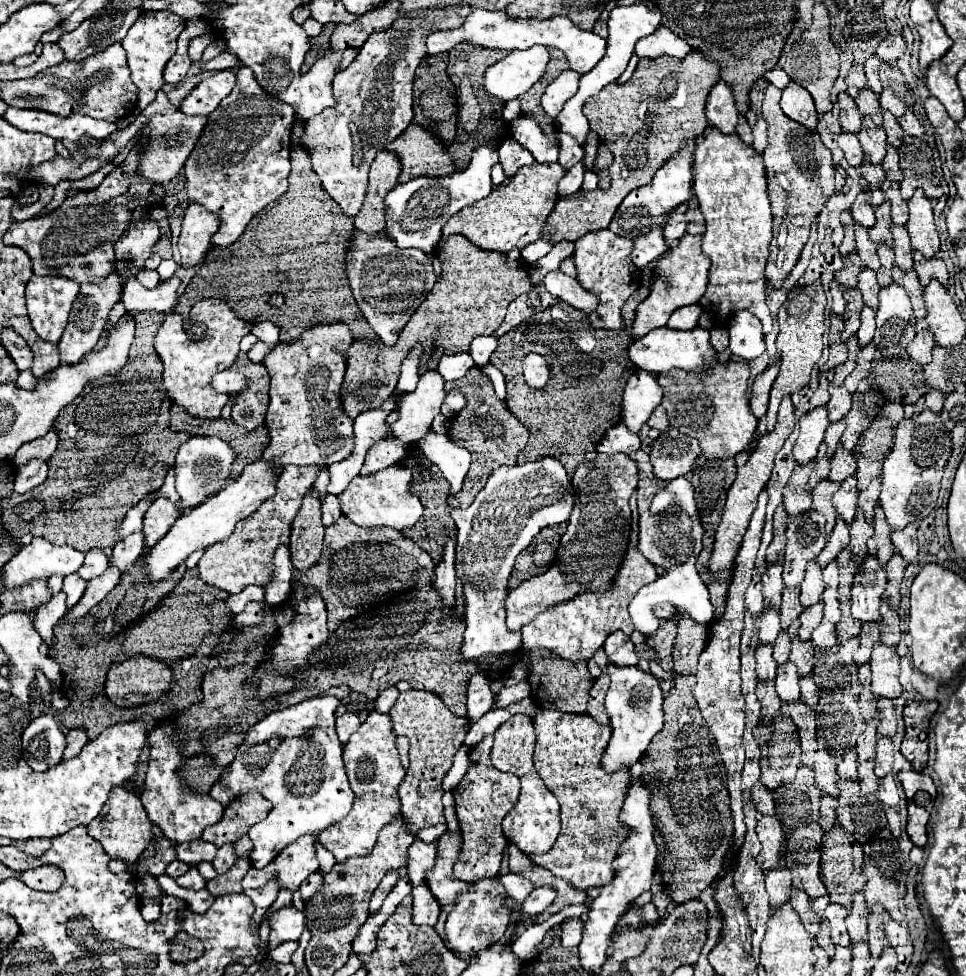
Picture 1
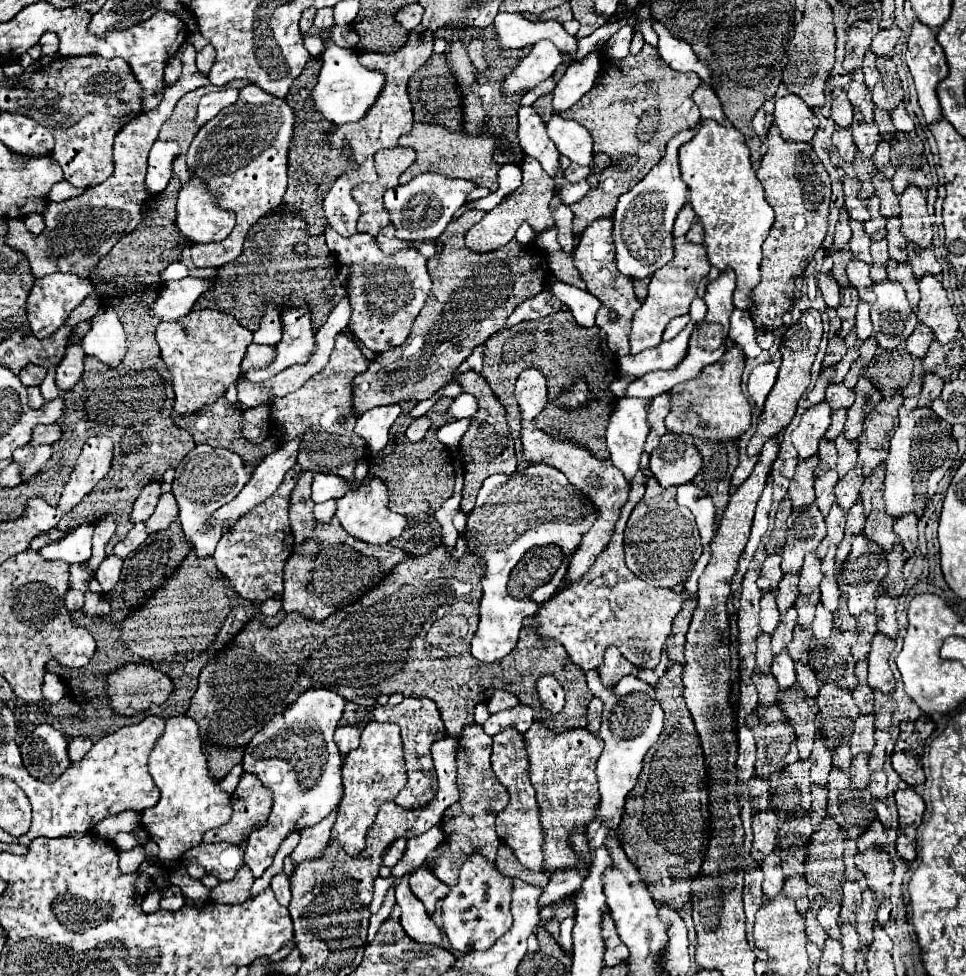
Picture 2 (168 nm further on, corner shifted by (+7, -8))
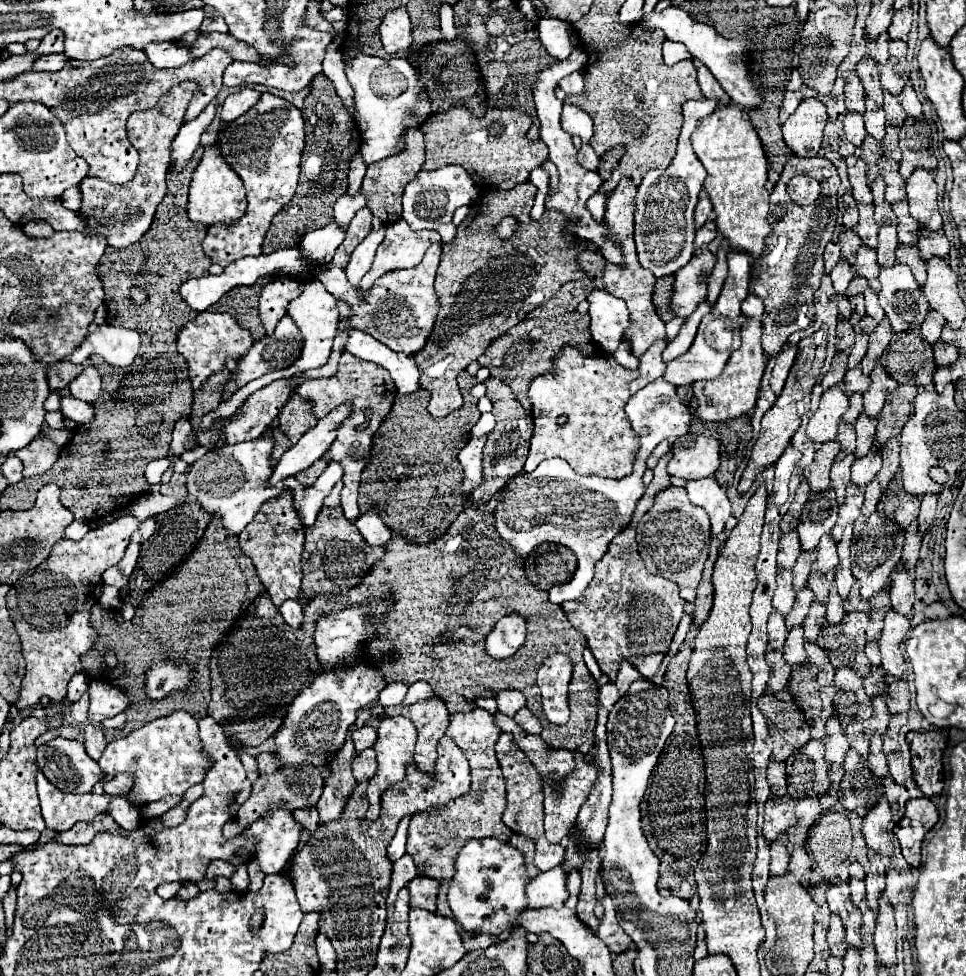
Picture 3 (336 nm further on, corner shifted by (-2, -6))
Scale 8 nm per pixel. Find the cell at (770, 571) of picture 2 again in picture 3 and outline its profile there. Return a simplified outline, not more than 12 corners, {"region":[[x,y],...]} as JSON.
{"region":[[798,532],[780,538],[778,568],[790,570],[800,554]]}

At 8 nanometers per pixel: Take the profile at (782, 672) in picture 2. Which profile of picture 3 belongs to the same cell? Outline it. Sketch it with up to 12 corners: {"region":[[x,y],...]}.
{"region":[[802,626],[790,630],[784,644],[788,664],[806,662]]}

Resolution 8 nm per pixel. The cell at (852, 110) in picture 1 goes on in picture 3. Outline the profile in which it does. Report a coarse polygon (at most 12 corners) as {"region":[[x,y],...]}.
{"region":[[844,72],[846,108],[864,114],[864,88],[856,72]]}

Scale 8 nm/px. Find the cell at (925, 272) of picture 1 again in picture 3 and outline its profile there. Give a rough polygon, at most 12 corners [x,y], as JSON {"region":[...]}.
{"region":[[928,230],[918,238],[920,258],[946,258],[950,242]]}

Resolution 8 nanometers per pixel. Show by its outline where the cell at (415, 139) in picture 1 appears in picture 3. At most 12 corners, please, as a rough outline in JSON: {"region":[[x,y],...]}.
{"region":[[464,106],[432,114],[424,170],[460,164],[478,188],[512,188],[548,158],[532,116]]}

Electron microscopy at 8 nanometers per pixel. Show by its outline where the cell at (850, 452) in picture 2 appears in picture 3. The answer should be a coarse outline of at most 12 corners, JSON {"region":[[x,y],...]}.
{"region":[[860,414],[856,428],[856,458],[874,444],[878,420]]}

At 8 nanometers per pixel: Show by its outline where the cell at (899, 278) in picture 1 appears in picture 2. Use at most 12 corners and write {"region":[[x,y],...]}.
{"region":[[887,264],[887,276],[903,286],[911,306],[919,304],[917,280],[907,264]]}

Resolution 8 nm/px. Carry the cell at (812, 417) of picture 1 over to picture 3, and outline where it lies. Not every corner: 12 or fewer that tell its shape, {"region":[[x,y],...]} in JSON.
{"region":[[840,386],[828,388],[808,422],[810,440],[834,440],[848,408]]}

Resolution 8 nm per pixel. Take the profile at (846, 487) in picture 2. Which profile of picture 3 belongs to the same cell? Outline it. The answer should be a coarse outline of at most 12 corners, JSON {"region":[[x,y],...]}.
{"region":[[878,450],[852,464],[852,482],[862,488],[882,468]]}

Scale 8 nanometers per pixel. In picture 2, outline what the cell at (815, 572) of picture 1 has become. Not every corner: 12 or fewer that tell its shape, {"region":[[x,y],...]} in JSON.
{"region":[[815,554],[803,560],[799,592],[809,596],[821,584],[821,560]]}

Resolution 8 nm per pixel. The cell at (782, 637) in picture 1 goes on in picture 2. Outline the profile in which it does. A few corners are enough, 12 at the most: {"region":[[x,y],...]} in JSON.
{"region":[[797,610],[781,616],[771,636],[773,654],[779,654],[791,642]]}

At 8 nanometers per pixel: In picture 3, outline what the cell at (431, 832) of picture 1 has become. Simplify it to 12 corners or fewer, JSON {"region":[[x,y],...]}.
{"region":[[410,854],[394,862],[388,904],[396,902],[396,894],[412,878],[416,864]]}

